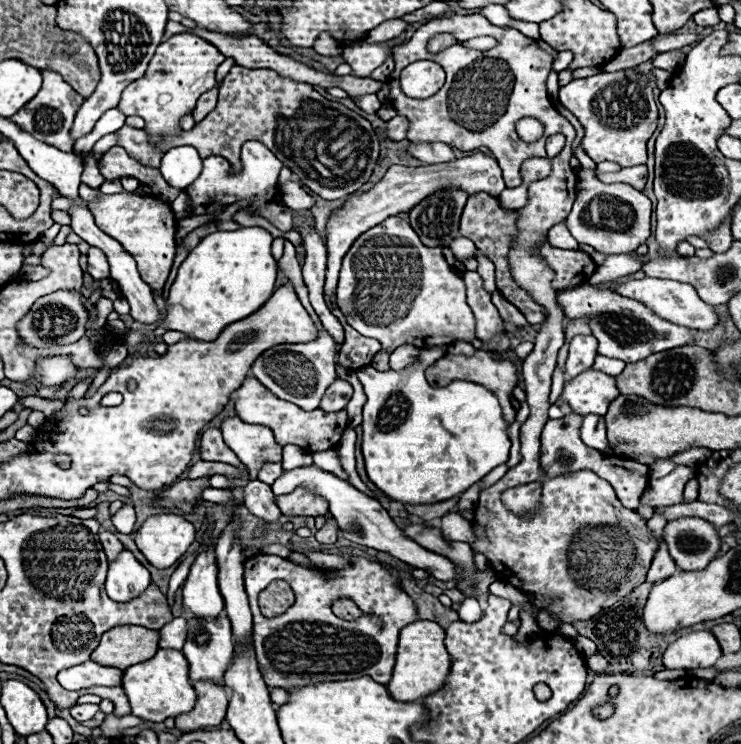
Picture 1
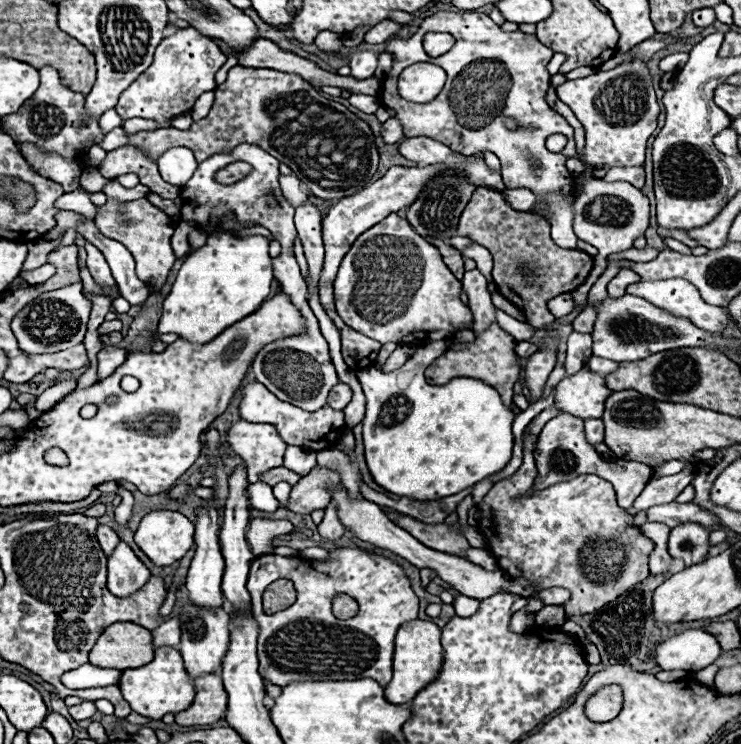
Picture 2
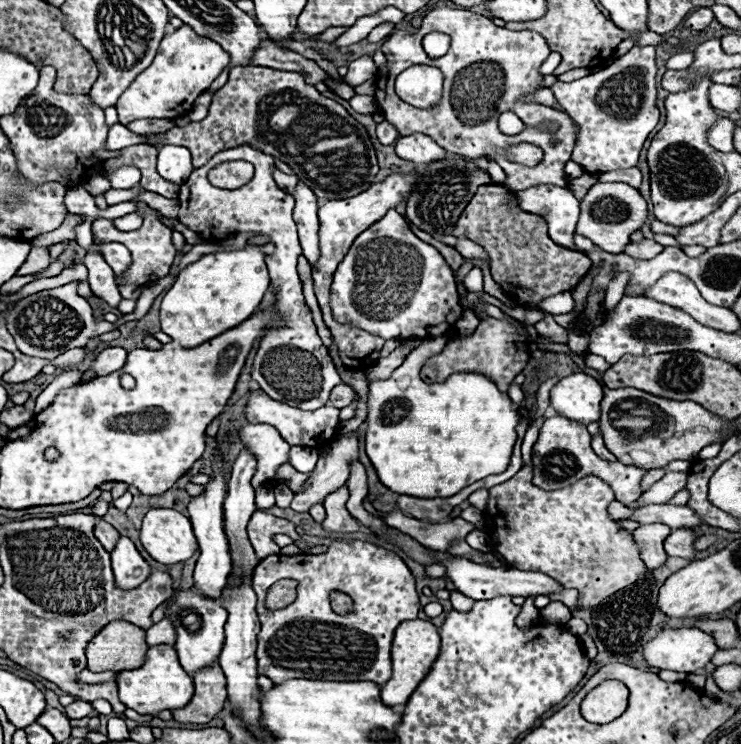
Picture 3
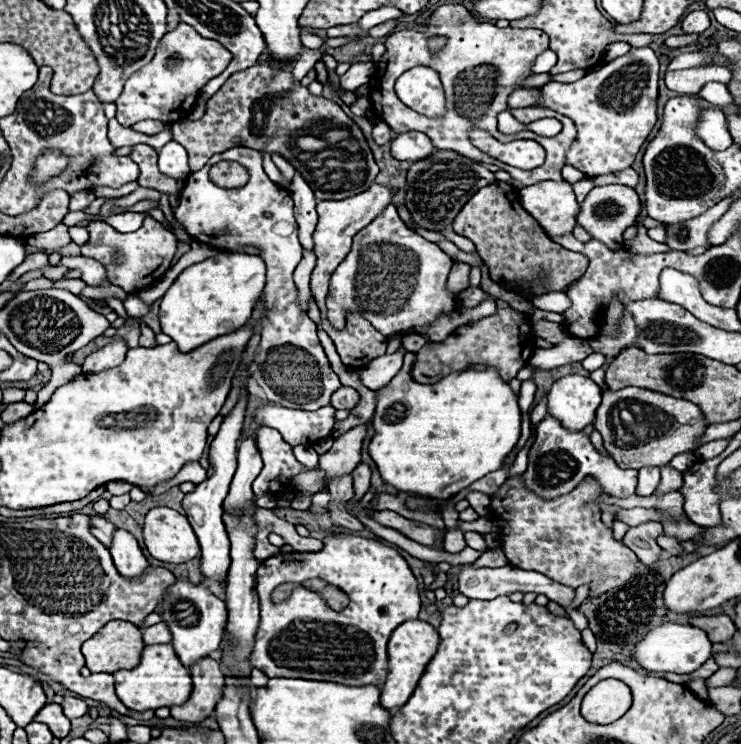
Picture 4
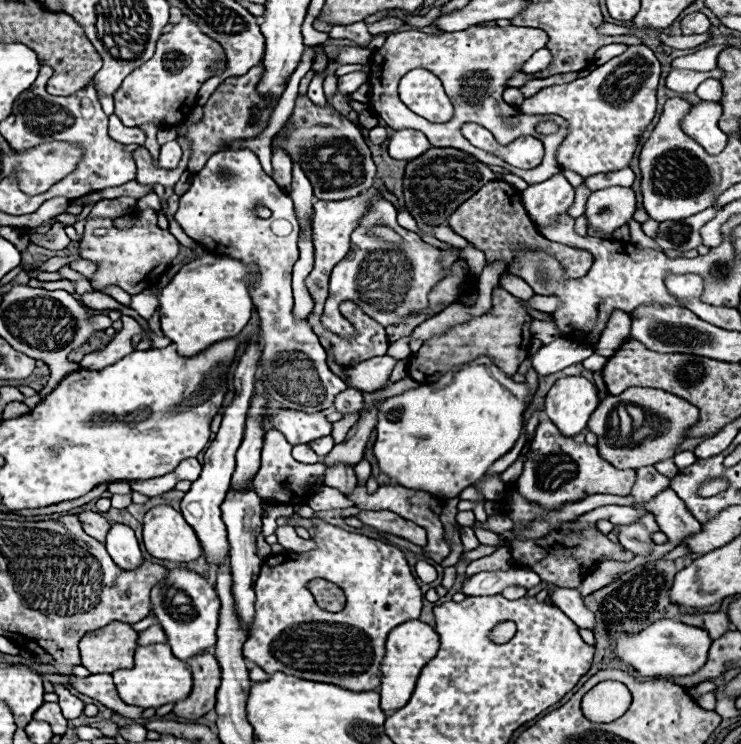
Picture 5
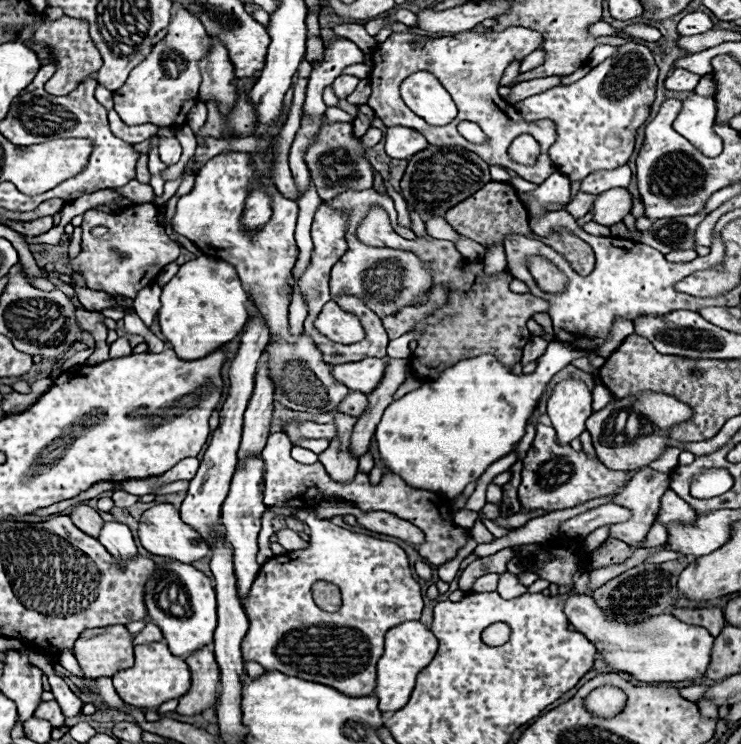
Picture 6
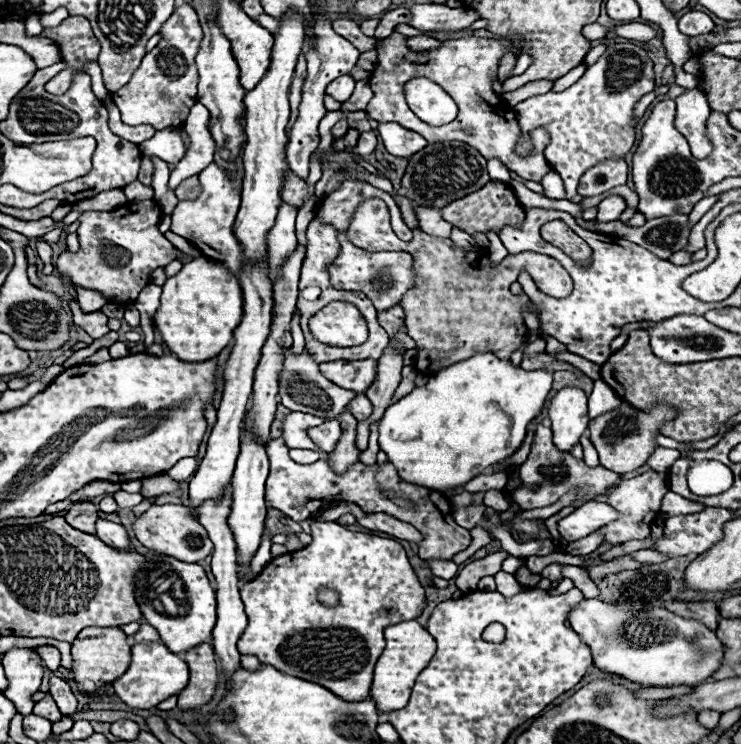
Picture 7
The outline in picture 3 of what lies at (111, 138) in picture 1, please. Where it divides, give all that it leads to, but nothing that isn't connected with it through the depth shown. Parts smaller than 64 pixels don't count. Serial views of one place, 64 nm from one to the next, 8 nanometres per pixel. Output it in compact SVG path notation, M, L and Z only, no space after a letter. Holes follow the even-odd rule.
M112 124L110 132L108 132L108 140L106 140L106 148L108 150L120 150L132 144L147 143L148 140L140 135L130 132L126 126L122 124Z

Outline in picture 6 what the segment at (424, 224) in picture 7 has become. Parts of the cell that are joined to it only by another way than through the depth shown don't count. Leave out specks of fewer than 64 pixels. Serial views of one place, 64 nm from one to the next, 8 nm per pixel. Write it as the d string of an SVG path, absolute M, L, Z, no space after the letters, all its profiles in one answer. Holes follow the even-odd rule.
M428 216L424 222L426 222L426 232L428 232L432 238L456 242L456 238L458 238L456 230L454 230L444 218L440 218L440 216Z

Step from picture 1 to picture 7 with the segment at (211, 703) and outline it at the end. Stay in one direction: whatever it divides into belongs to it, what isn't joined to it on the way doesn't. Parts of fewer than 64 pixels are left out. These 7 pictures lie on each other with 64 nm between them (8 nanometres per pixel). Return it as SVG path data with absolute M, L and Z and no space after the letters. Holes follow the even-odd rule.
M200 644L186 650L184 660L190 666L190 680L178 694L178 706L182 710L188 710L210 702L216 688L218 666L214 662L214 650L210 644Z

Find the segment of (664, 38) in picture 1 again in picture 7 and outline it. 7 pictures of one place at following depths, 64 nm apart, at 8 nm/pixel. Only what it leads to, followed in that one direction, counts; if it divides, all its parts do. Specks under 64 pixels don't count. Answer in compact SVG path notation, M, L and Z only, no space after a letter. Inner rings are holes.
M606 44L606 52L586 68L582 78L564 92L546 92L518 102L512 110L520 122L522 132L546 128L550 144L544 156L564 180L566 198L576 196L578 178L604 158L622 158L634 144L632 106L638 98L654 90L654 70L646 50L630 44Z

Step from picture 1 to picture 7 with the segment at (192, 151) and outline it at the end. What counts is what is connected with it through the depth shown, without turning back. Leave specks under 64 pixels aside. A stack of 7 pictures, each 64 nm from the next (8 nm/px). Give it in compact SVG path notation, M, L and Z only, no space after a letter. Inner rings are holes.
M164 128L164 130L158 130L150 140L142 142L140 152L144 156L156 156L156 158L162 158L164 162L176 164L184 158L186 144L180 136L180 130Z

